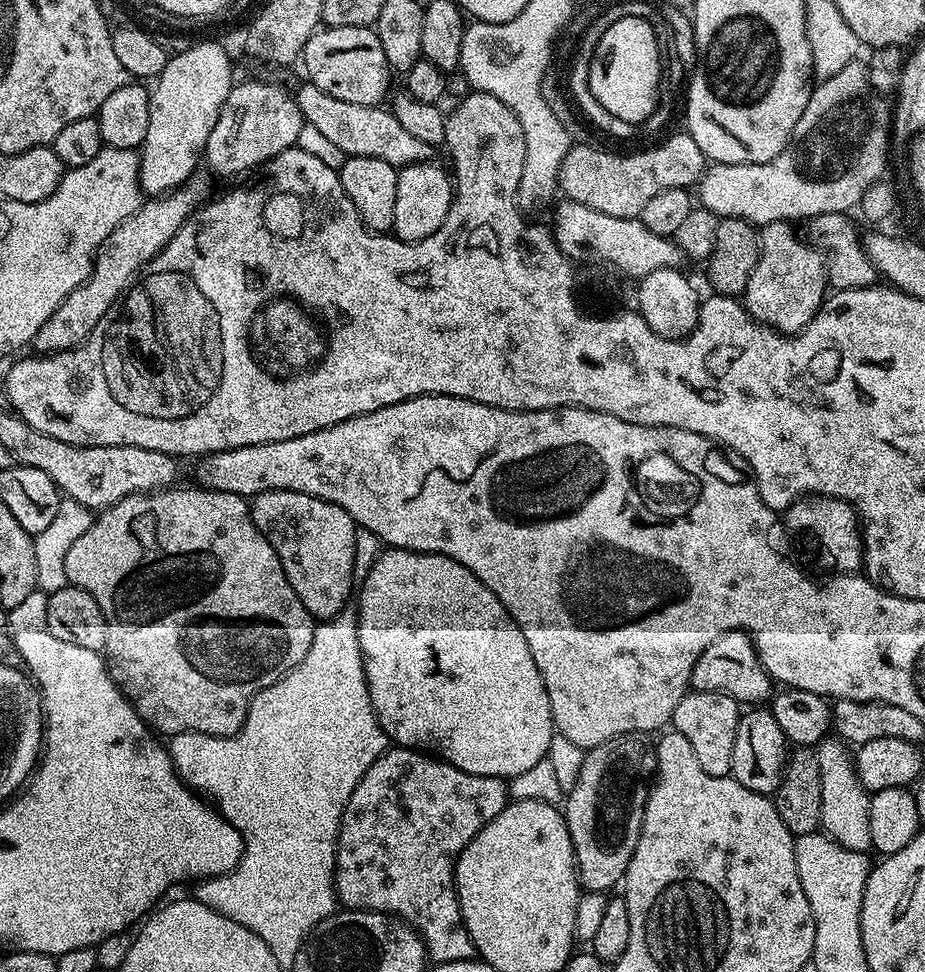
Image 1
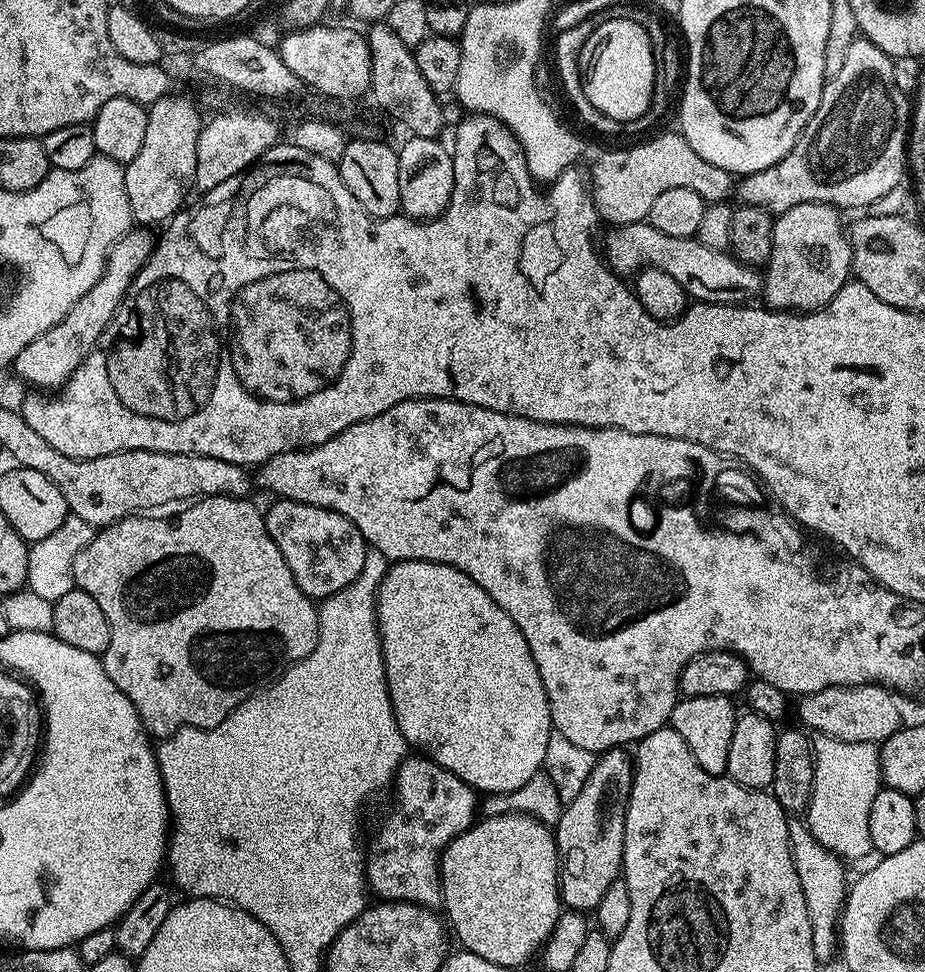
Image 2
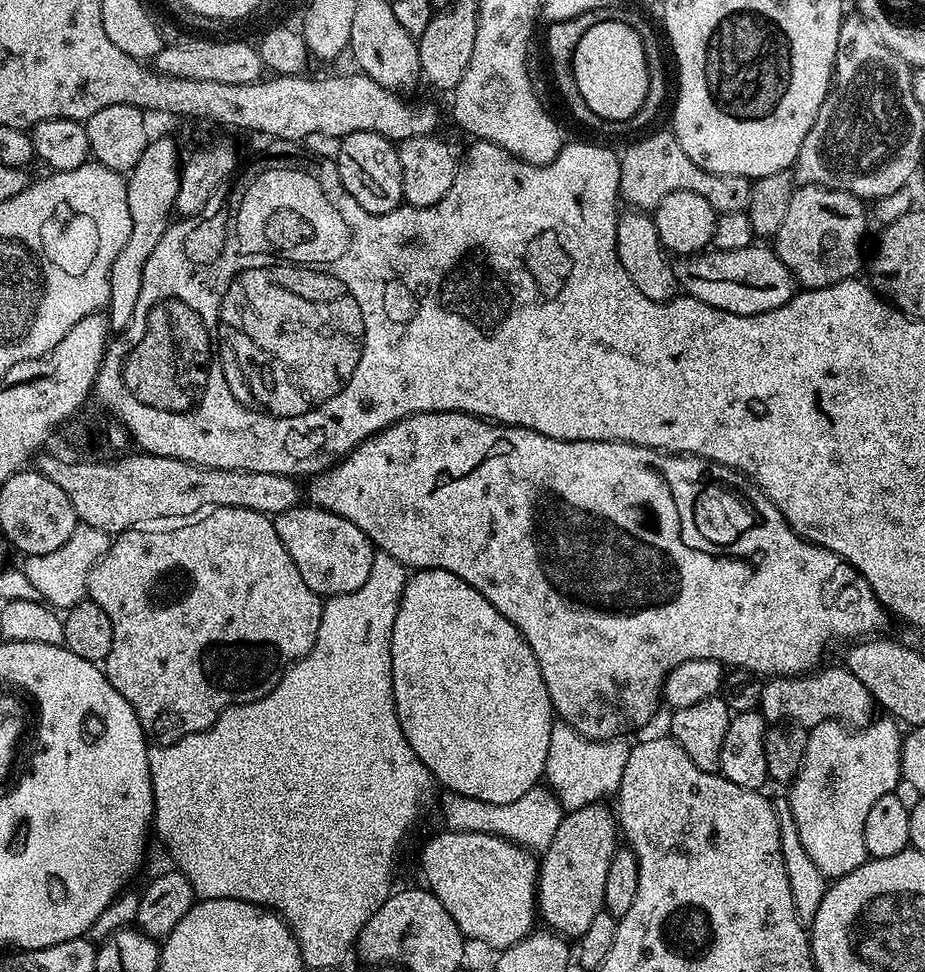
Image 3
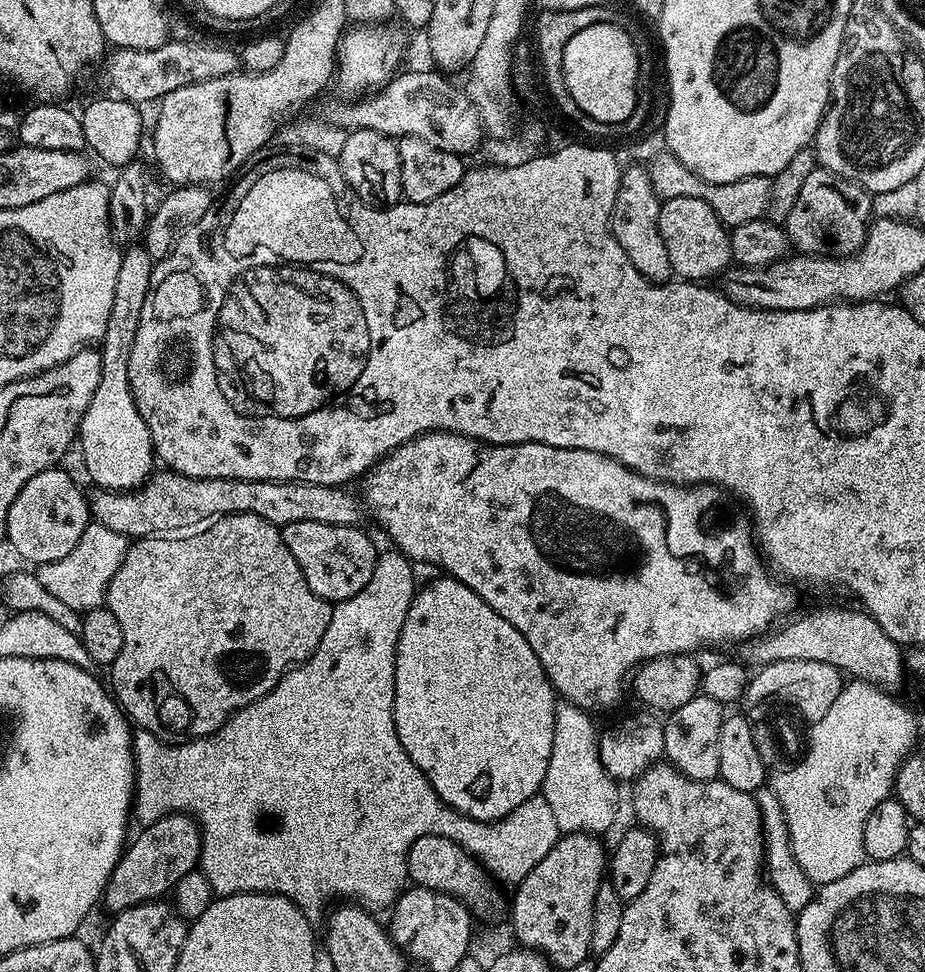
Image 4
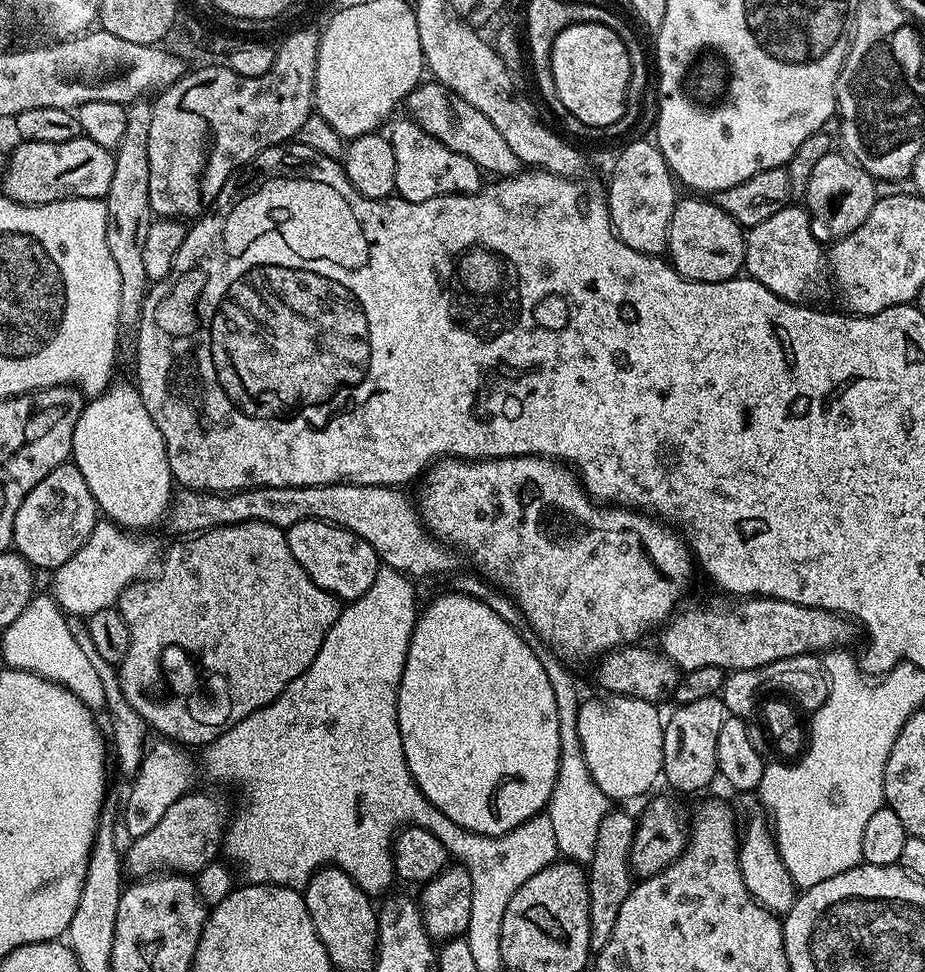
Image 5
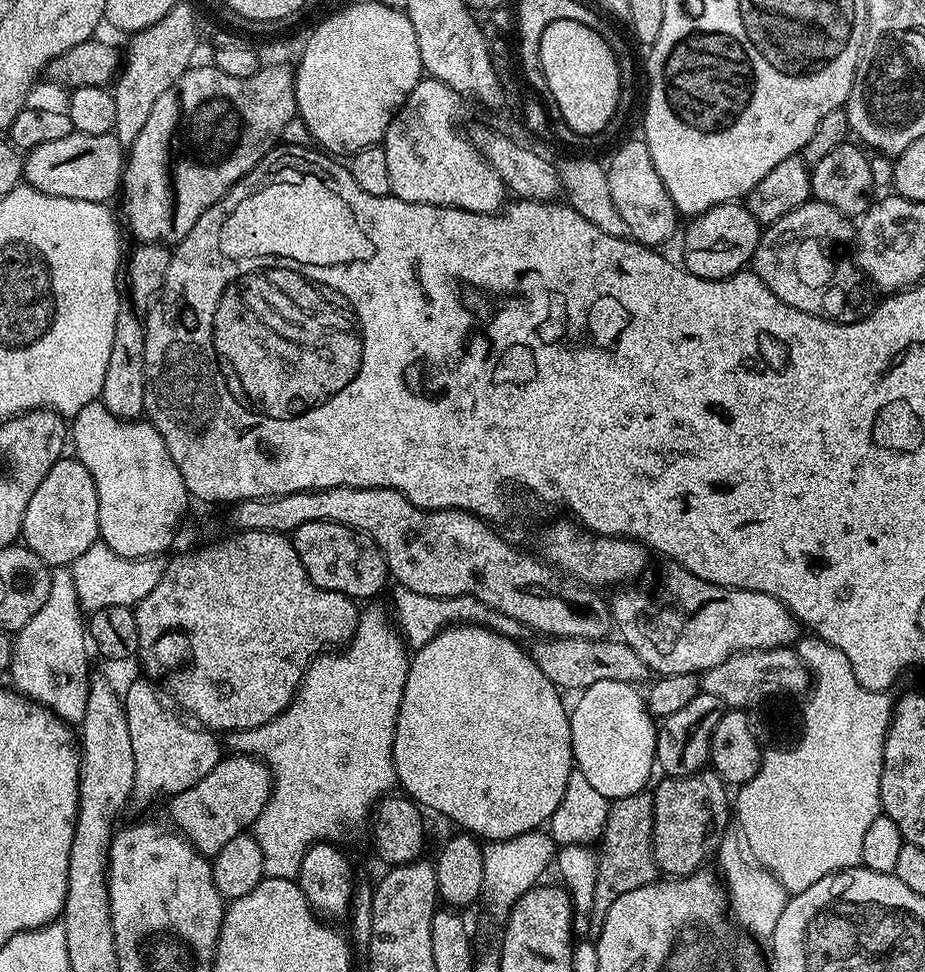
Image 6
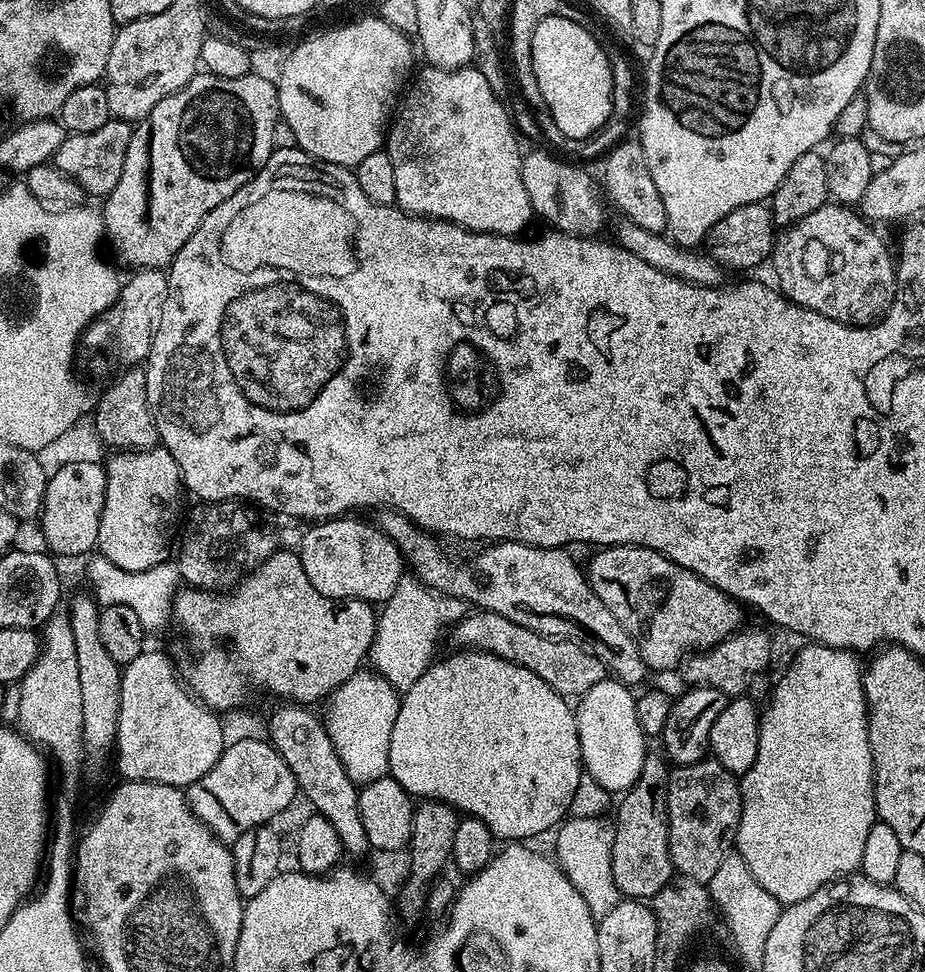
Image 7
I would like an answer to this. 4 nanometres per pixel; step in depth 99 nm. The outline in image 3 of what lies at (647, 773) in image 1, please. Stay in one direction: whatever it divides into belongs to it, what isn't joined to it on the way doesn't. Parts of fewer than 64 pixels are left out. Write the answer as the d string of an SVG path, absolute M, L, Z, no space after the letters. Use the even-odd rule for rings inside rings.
M603 803L591 804L585 808L579 808L568 812L562 818L558 826L558 834L554 834L554 842L545 848L542 859L538 864L536 878L536 907L539 919L545 920L551 931L560 933L565 938L579 938L586 934L590 922L594 922L596 915L604 907L604 895L606 894L606 874L610 871L610 862L614 858L618 847L618 820L611 807Z

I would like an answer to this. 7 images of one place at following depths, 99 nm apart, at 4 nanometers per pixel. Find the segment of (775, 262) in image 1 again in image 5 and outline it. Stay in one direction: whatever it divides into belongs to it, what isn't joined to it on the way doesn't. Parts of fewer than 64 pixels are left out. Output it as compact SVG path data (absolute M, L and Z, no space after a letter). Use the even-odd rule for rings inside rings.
M829 150L815 163L802 199L812 217L816 239L821 242L835 242L858 230L858 226L866 222L866 214L874 210L878 199L876 188L877 181L873 180L870 173L859 168L843 151Z

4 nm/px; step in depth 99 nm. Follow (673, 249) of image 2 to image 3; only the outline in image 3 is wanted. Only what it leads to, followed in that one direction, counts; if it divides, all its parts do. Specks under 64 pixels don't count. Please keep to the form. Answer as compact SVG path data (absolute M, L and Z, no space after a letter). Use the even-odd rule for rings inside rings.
M764 242L747 244L742 250L705 250L694 256L685 256L673 263L677 285L687 295L706 302L706 306L730 314L757 316L766 314L794 295L794 281L790 270L778 258L775 247Z

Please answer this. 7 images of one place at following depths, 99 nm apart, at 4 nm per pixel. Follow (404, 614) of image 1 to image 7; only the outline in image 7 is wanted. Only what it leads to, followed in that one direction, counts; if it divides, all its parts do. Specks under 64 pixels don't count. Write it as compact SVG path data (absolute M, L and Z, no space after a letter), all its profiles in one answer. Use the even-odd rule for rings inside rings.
M456 650L453 656L439 660L429 664L422 678L418 678L418 682L414 682L414 686L410 686L410 690L403 693L398 718L394 718L394 730L390 730L390 758L388 759L390 775L406 789L409 796L425 800L441 800L442 803L455 808L457 813L486 822L493 837L500 839L501 836L504 842L528 842L531 841L528 840L531 836L540 836L548 831L551 833L571 813L574 792L578 790L578 782L586 772L584 760L580 757L582 737L578 734L573 705L546 682L542 682L542 678L538 678L536 672L526 670L526 666L518 666L489 652Z

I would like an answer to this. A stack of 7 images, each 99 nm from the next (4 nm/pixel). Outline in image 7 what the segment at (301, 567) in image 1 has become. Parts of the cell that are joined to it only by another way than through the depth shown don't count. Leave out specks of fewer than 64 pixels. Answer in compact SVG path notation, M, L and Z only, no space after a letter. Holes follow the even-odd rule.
M333 518L322 520L311 525L312 528L300 540L298 555L310 586L331 600L366 600L373 606L383 605L384 601L394 594L394 586L406 575L406 561L400 555L398 546L375 523L367 524L364 520L352 518Z

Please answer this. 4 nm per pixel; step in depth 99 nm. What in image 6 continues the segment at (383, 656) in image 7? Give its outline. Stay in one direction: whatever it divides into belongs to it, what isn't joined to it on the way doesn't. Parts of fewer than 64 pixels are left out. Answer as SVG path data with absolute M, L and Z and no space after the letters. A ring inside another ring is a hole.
M399 586L393 589L390 616L407 647L412 650L426 646L442 629L451 628L454 624L472 624L475 628L489 628L492 632L509 636L517 642L530 632L525 624L518 622L518 618L510 618L510 614L502 614L486 606L486 602L478 602L478 598L473 596L427 596L414 594Z

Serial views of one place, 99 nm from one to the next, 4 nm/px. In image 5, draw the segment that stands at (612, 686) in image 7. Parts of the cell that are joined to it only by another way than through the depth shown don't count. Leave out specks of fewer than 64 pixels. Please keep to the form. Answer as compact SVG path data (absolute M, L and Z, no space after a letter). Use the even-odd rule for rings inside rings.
M611 694L601 695L601 700L588 700L585 699L581 703L578 710L578 738L582 742L582 754L586 758L586 766L590 766L590 774L594 778L594 782L600 784L602 794L606 794L609 801L616 802L616 800L632 800L635 796L640 796L643 792L651 793L653 791L652 783L657 779L661 779L664 770L664 759L662 758L662 742L664 741L664 720L662 715L660 716L660 708L657 705L646 702L645 700L639 700L633 696L614 696Z

